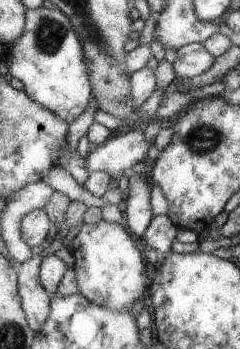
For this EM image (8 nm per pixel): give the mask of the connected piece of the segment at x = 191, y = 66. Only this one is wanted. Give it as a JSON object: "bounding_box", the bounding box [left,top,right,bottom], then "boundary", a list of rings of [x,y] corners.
{"bounding_box":[171,43,214,77],"boundary":[[[191,43],[175,50],[175,59],[171,63],[174,77],[194,77],[211,67],[214,58],[203,49],[202,43]]]}

